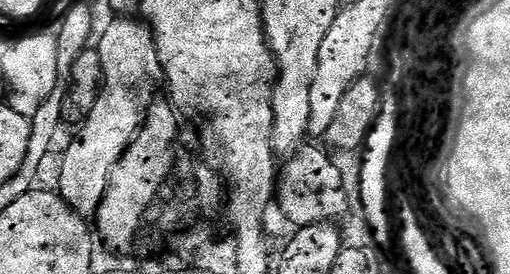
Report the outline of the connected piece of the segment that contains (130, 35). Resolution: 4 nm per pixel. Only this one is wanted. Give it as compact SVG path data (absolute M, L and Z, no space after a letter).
M120 16L104 30L100 38L98 49L102 60L103 82L100 85L100 94L94 104L93 111L85 119L83 125L75 132L76 139L64 150L64 159L60 162L60 187L58 193L64 199L64 203L86 220L95 219L100 211L102 200L108 191L108 185L112 179L116 165L122 160L122 156L128 150L128 146L136 138L140 131L140 125L144 122L149 108L151 108L156 94L156 81L159 83L162 78L160 69L160 57L156 47L156 37L152 34L152 27L143 21L132 22L131 17Z

